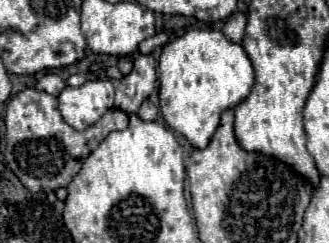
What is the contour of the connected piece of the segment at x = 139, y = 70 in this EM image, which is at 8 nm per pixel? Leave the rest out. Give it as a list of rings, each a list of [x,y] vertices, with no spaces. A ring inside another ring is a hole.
[[[138,56],[134,60],[134,70],[118,82],[114,108],[124,110],[126,114],[138,112],[140,104],[156,88],[156,68],[152,56]]]

